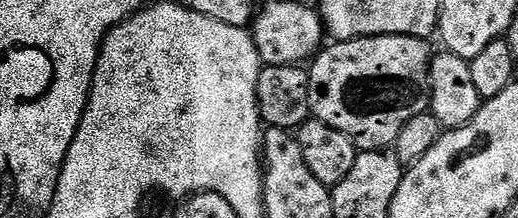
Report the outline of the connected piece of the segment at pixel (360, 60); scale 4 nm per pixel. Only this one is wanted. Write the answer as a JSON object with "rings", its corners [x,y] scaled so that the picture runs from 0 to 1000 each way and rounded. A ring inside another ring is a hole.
{"rings":[[[687,170],[681,188],[654,188],[622,220],[595,303],[597,326],[597,509],[610,550],[662,601],[680,628],[691,688],[749,688],[764,670],[770,601],[786,583],[801,528],[830,514],[828,495],[828,289],[836,275],[838,229],[828,229],[830,193],[817,170]]]}

